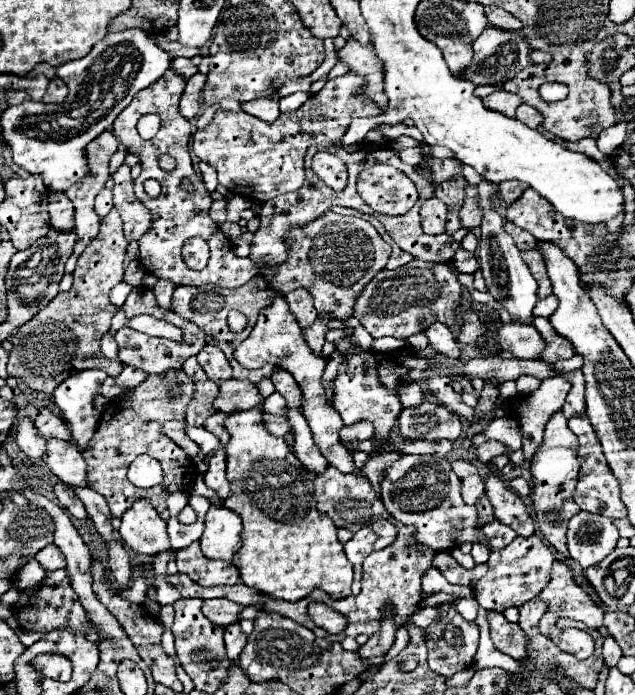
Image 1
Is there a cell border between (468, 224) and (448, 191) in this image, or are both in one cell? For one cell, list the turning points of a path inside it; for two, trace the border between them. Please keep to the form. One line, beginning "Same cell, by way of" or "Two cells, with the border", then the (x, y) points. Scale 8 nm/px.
Two cells, with the border (462, 227), (459, 218), (459, 210), (463, 205), (465, 199), (465, 190), (468, 185)

